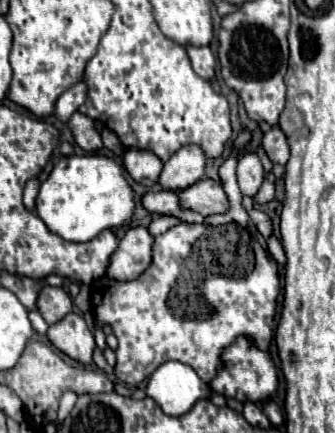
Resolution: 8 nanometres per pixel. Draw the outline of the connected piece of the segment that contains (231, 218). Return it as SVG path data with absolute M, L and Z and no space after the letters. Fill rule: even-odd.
M239 130L229 158L219 168L219 178L229 198L229 212L209 216L205 224L181 222L157 236L153 262L137 280L117 282L103 276L91 286L93 324L97 328L113 328L119 340L115 374L133 388L145 382L167 360L191 364L199 378L209 384L223 366L223 350L239 336L247 336L259 350L269 348L279 272L267 252L265 238L241 206L241 192L235 178L241 148L251 138L251 132ZM187 256L189 264L181 270Z

